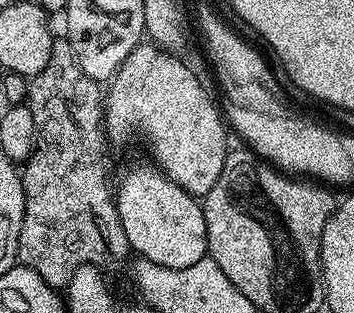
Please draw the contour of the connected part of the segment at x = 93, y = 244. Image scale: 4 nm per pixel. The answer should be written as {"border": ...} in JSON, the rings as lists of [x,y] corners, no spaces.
{"border":[[[65,37],[55,38],[48,65],[44,65],[44,69],[40,69],[40,73],[36,73],[28,83],[28,106],[34,122],[34,148],[20,171],[24,211],[17,262],[40,273],[45,283],[55,289],[65,288],[80,265],[91,263],[99,269],[107,269],[113,263],[124,262],[126,255],[131,254],[128,237],[124,237],[124,225],[120,225],[112,187],[106,184],[108,139],[104,134],[104,91],[98,87],[101,87],[99,80],[88,77],[88,73],[80,69],[80,61],[76,61],[76,53]]]}

